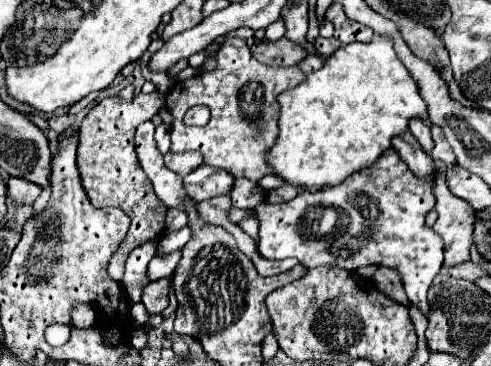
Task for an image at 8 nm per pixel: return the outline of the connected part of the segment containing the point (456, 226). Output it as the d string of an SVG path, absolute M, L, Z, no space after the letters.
M437 169L433 181L435 197L437 197L437 223L433 231L445 241L445 267L455 267L469 261L469 249L473 243L473 225L475 211L463 203L463 199L455 197L445 185L445 169Z

